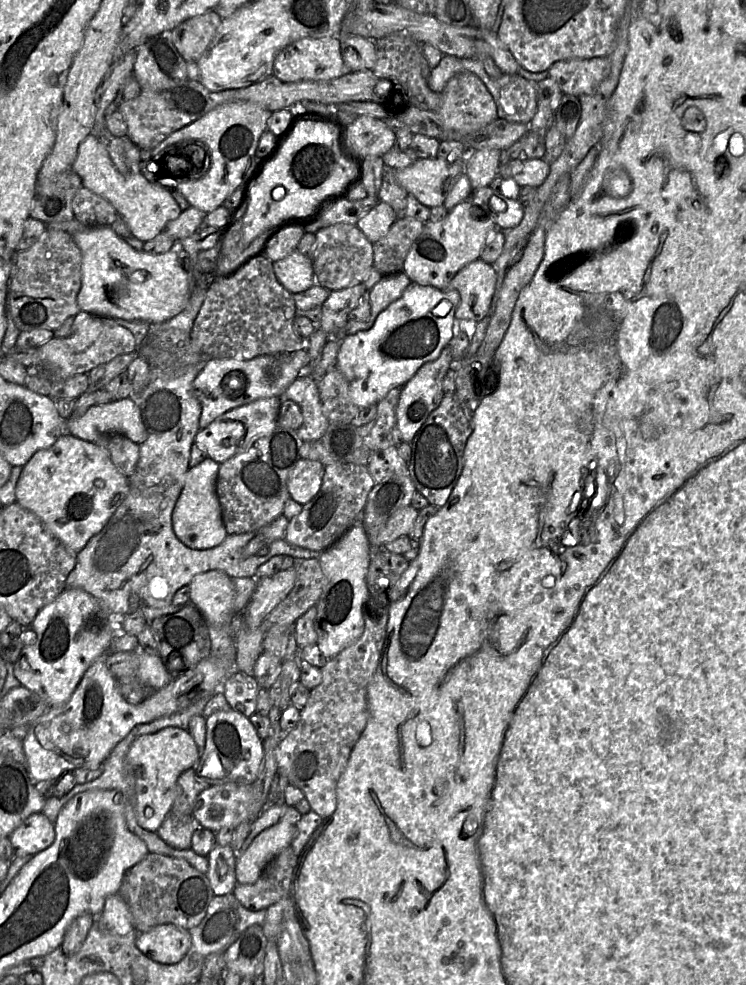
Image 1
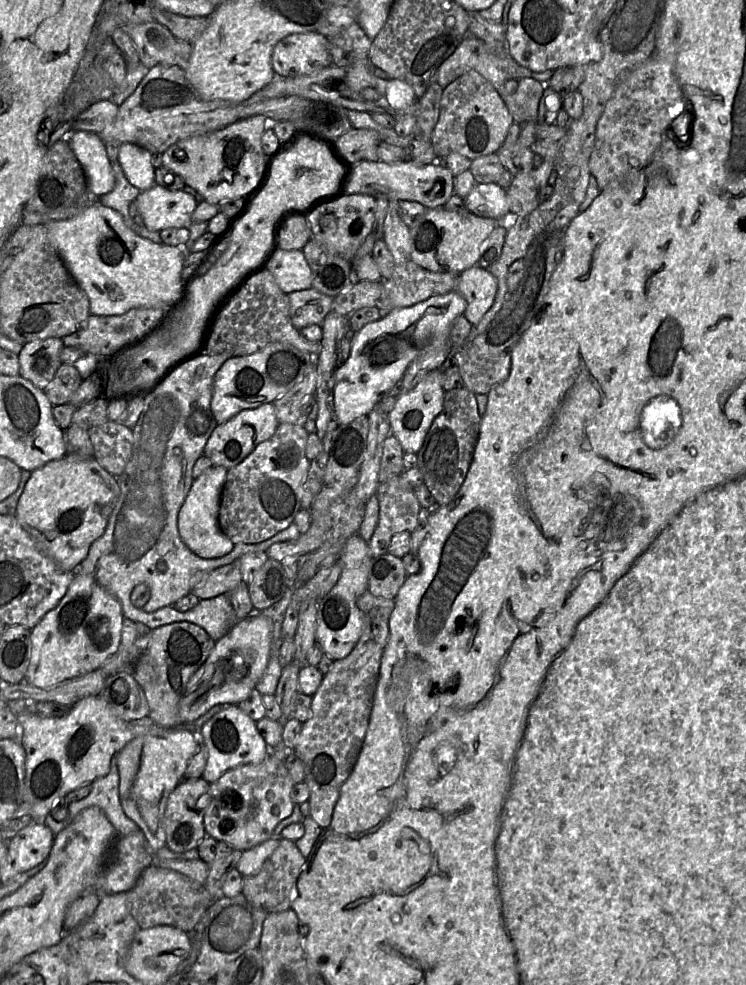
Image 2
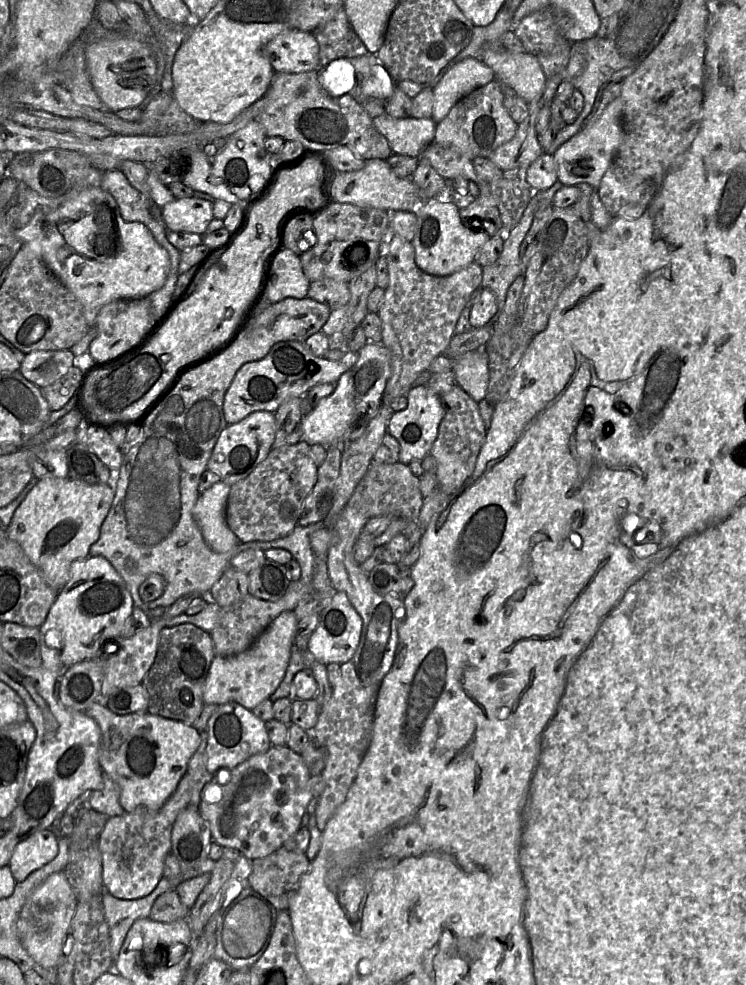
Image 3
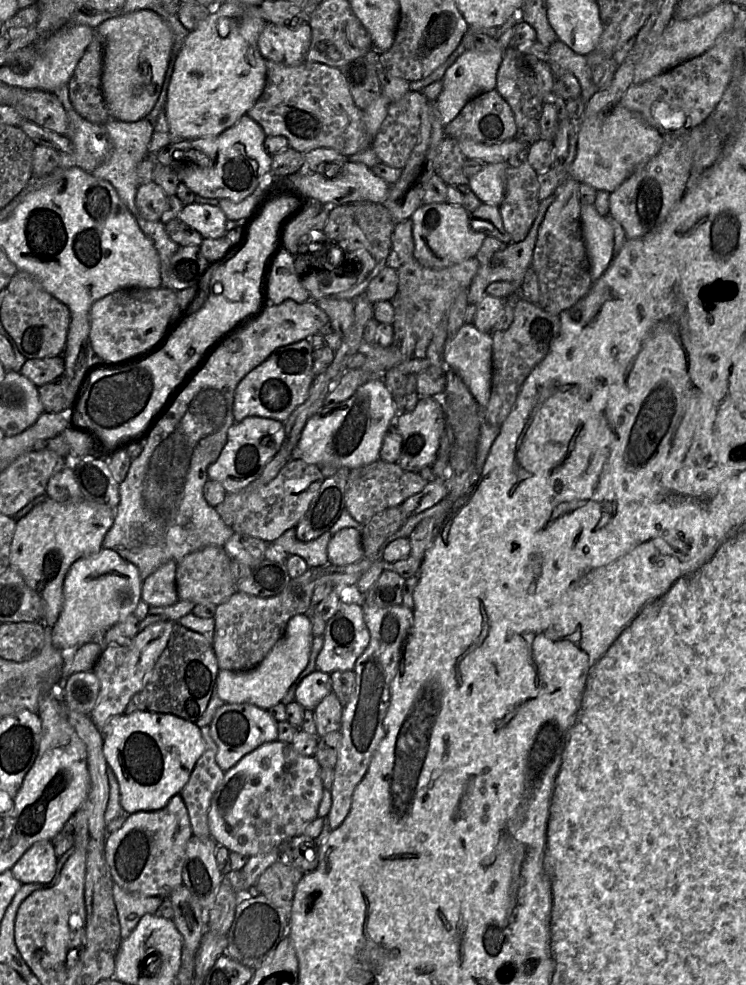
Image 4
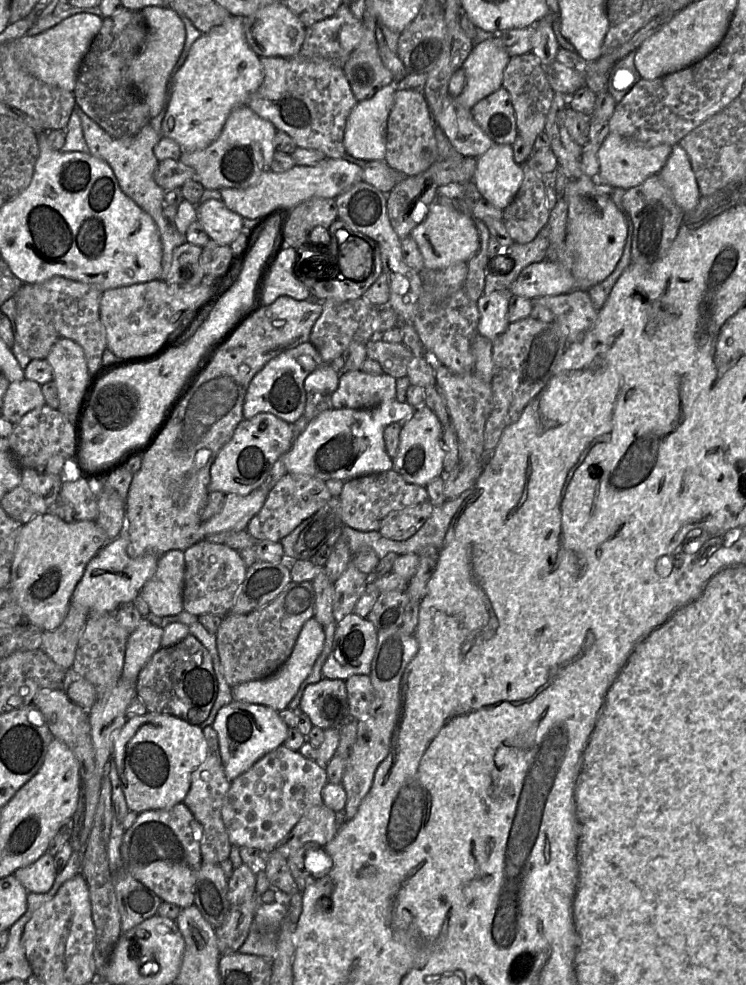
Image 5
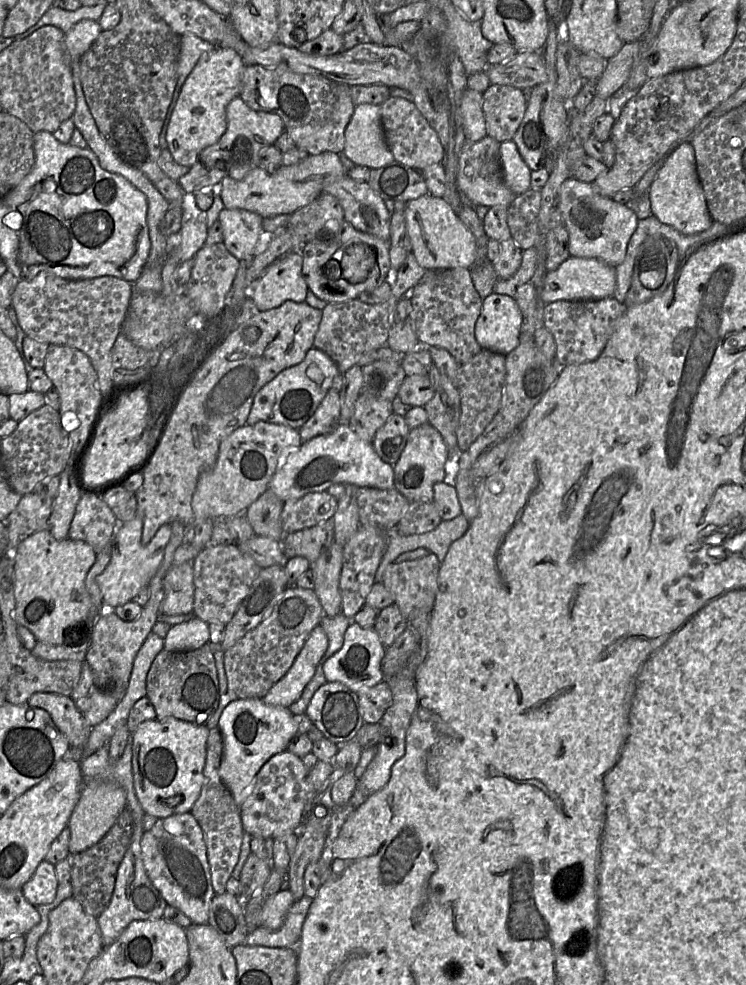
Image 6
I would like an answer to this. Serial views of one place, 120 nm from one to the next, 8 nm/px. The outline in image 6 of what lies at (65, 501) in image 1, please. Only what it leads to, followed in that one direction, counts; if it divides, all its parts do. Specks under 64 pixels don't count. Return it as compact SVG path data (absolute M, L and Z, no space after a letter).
M50 529L25 537L13 552L17 624L27 627L37 641L52 645L65 643L68 632L87 618L94 625L101 612L92 604L85 579L96 555L88 543L57 540Z

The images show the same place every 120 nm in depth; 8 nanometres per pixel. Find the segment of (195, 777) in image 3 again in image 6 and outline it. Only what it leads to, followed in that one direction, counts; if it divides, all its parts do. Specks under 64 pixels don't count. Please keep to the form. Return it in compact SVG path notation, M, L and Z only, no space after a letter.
M218 728L210 729L206 743L206 760L203 770L203 785L201 793L191 809L191 814L202 829L207 847L211 880L216 894L226 892L226 884L239 860L244 829L241 822L240 808L235 803L233 795L223 783L219 768L223 755L223 737Z

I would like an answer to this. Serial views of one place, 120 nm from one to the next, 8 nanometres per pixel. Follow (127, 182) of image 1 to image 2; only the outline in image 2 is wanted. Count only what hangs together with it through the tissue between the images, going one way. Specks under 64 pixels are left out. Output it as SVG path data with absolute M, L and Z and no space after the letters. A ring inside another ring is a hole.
M75 131L65 138L81 164L94 197L110 193L116 184L114 172L104 142L98 134L90 131ZM159 185L140 192L134 201L144 226L159 233L170 228L189 228L197 205L189 193L166 190Z

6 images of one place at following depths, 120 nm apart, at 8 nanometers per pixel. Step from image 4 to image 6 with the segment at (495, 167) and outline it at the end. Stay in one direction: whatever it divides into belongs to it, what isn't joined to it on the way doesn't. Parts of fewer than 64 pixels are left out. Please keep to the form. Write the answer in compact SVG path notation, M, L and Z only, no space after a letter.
M513 140L500 143L500 160L506 186L519 195L530 189L531 170Z

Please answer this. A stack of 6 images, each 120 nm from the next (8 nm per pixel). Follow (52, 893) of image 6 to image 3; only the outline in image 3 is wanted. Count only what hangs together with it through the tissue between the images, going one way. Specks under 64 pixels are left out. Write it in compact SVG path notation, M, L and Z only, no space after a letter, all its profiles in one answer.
M41 829L21 841L14 849L8 866L16 882L52 861L58 854L58 837L53 829Z

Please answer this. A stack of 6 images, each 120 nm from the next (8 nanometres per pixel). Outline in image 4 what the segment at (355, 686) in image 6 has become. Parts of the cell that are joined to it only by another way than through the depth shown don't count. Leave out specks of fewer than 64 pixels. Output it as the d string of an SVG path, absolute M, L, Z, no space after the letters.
M351 601L341 602L336 613L326 622L323 646L316 659L317 670L331 674L334 671L351 671L355 662L367 648L370 634L361 605Z

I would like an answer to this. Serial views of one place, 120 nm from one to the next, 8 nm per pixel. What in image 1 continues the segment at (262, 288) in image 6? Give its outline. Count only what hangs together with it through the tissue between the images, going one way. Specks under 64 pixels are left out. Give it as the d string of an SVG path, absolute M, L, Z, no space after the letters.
M298 250L272 263L277 280L292 294L306 291L315 284L313 261Z

